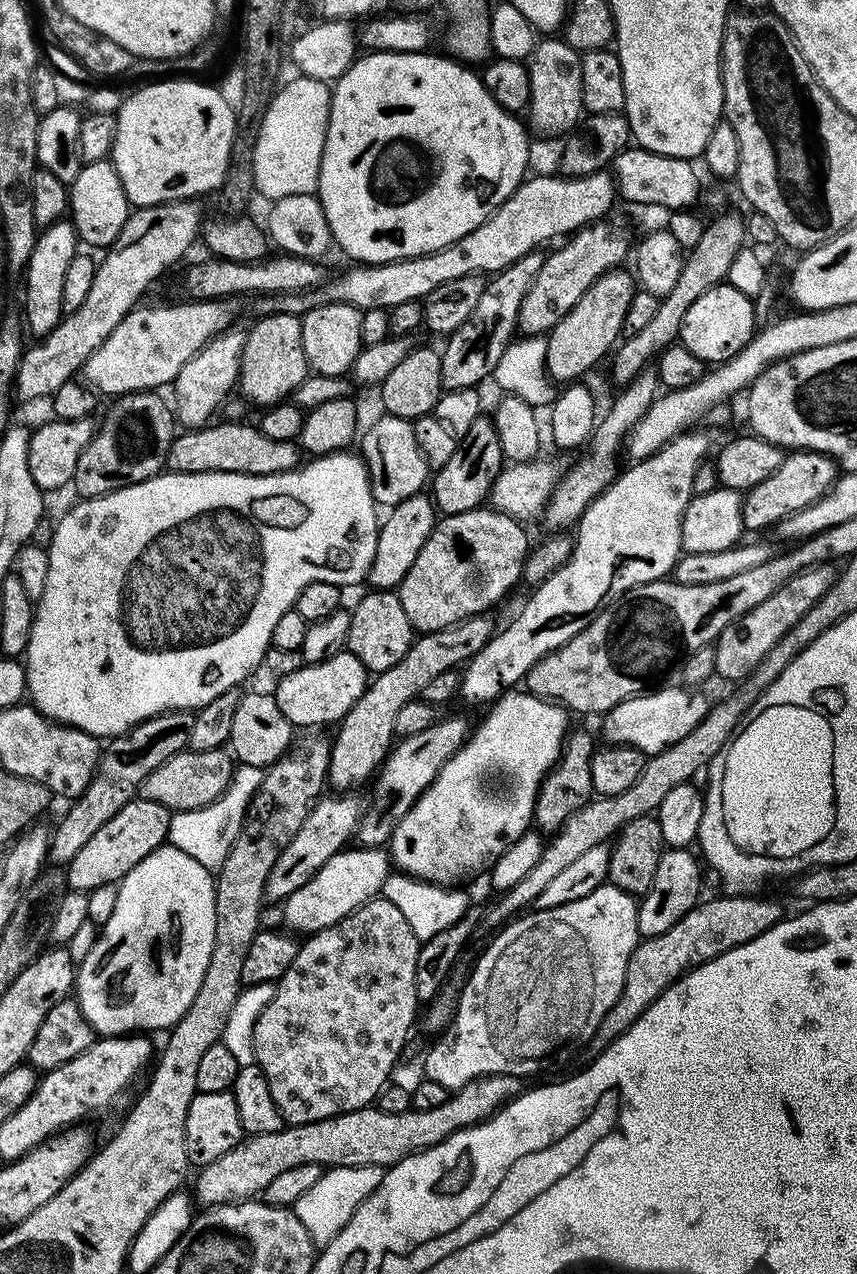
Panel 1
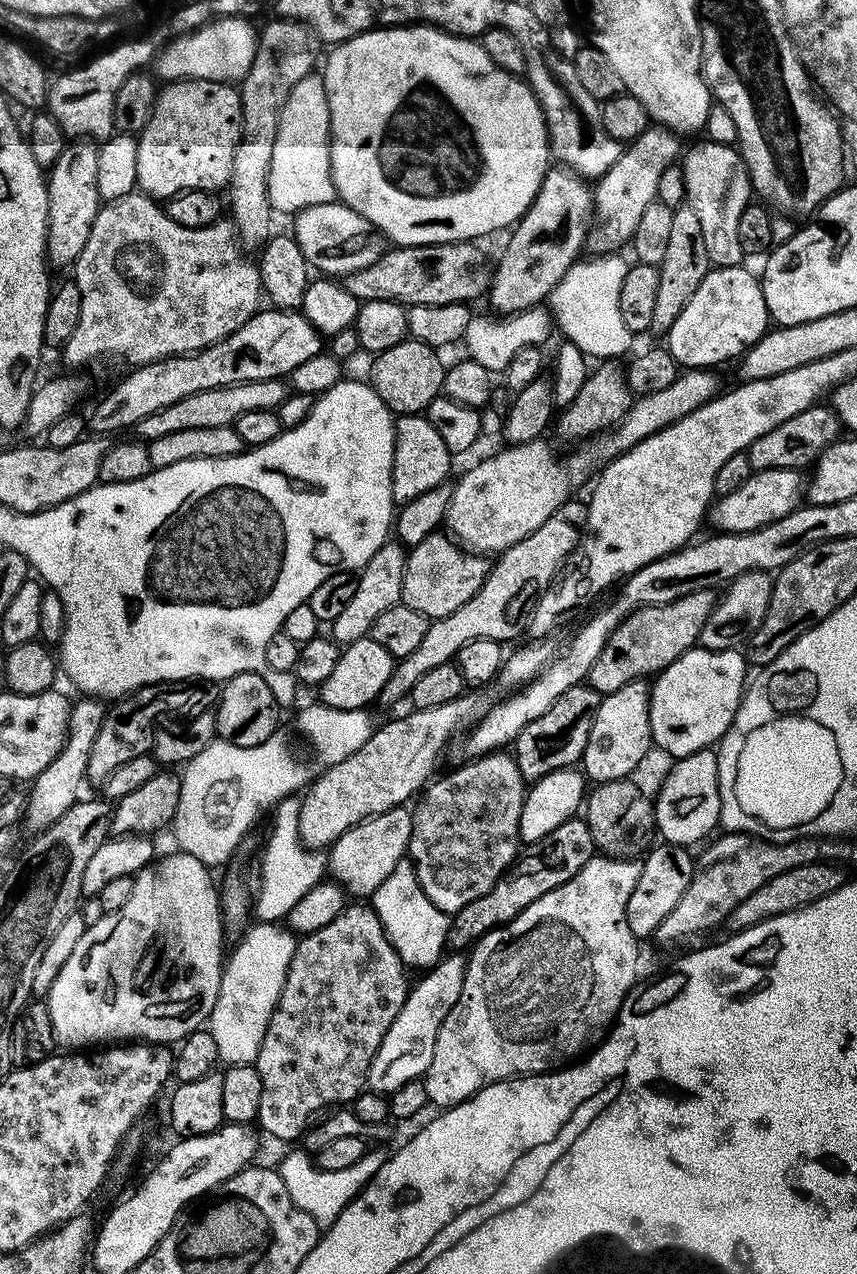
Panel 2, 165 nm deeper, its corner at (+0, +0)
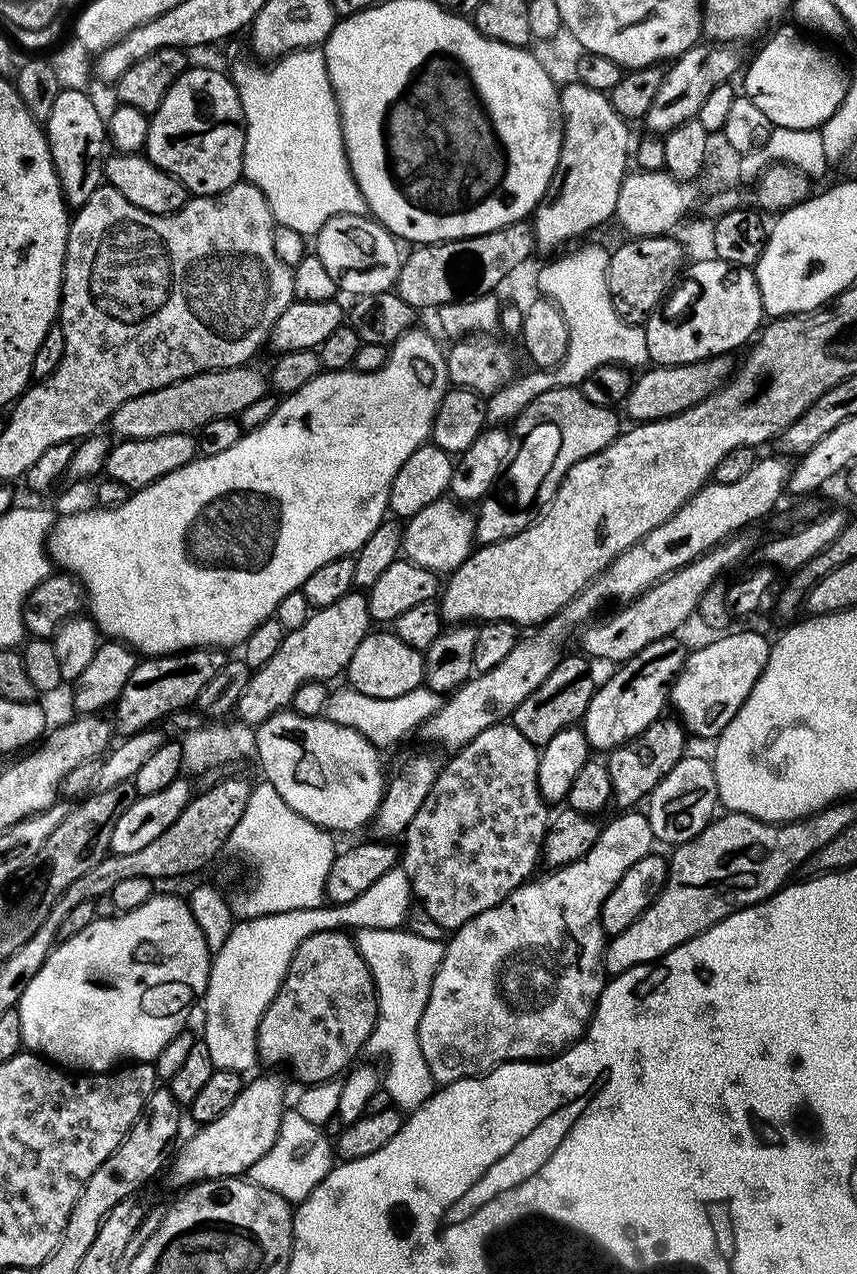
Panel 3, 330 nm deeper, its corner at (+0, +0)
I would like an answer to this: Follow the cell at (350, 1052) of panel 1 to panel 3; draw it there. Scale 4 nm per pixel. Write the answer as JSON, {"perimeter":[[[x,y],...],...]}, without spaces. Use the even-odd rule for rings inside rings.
{"perimeter":[[[344,930],[316,932],[298,946],[278,994],[266,1006],[266,1014],[262,1014],[256,1055],[263,1063],[265,1060],[268,1064],[285,1064],[304,1086],[335,1081],[353,1063],[351,1060],[365,1051],[378,1014],[375,980],[356,948],[355,939]]]}

